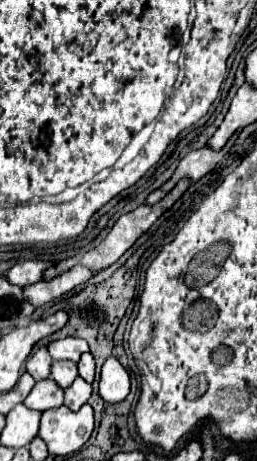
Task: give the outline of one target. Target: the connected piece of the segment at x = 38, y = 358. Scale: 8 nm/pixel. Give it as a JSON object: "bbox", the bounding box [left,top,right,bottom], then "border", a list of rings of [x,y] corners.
{"bbox":[26,348,52,382],"border":[[[38,348],[30,360],[26,362],[26,372],[38,382],[38,380],[46,380],[50,376],[50,366],[52,366],[52,358],[48,354],[46,348]]]}

